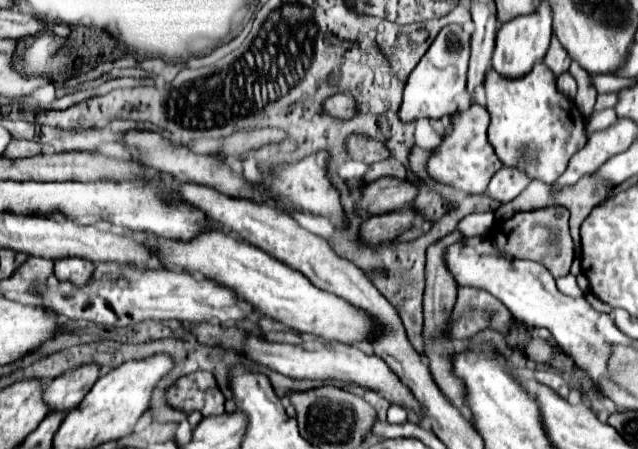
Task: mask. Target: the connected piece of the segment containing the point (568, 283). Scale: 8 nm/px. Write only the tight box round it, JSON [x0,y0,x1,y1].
[556,273,583,298]

